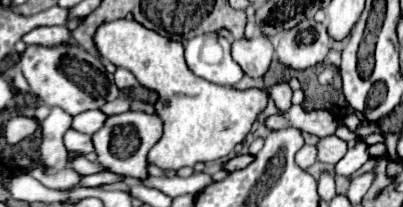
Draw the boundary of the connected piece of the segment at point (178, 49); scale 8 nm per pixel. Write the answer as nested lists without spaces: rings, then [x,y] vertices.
[[[136,20],[104,22],[94,34],[94,44],[104,60],[130,70],[142,86],[160,94],[162,102],[156,102],[156,114],[164,120],[164,134],[150,150],[148,162],[162,170],[180,170],[196,162],[212,162],[228,156],[236,144],[244,142],[254,120],[266,108],[268,94],[262,90],[240,92],[198,78],[184,62],[182,42],[164,38]]]

